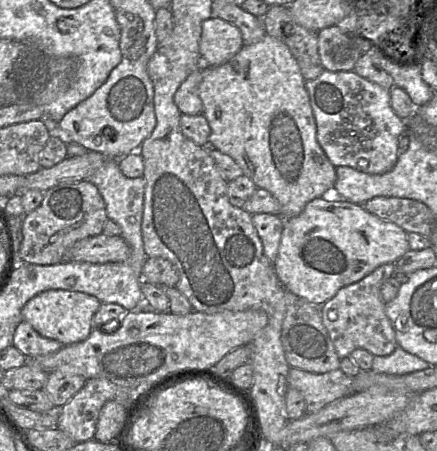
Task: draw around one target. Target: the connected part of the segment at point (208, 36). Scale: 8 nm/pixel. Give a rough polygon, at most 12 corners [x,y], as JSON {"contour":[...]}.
{"contour":[[203,21],[202,66],[220,66],[243,46],[235,25]]}

